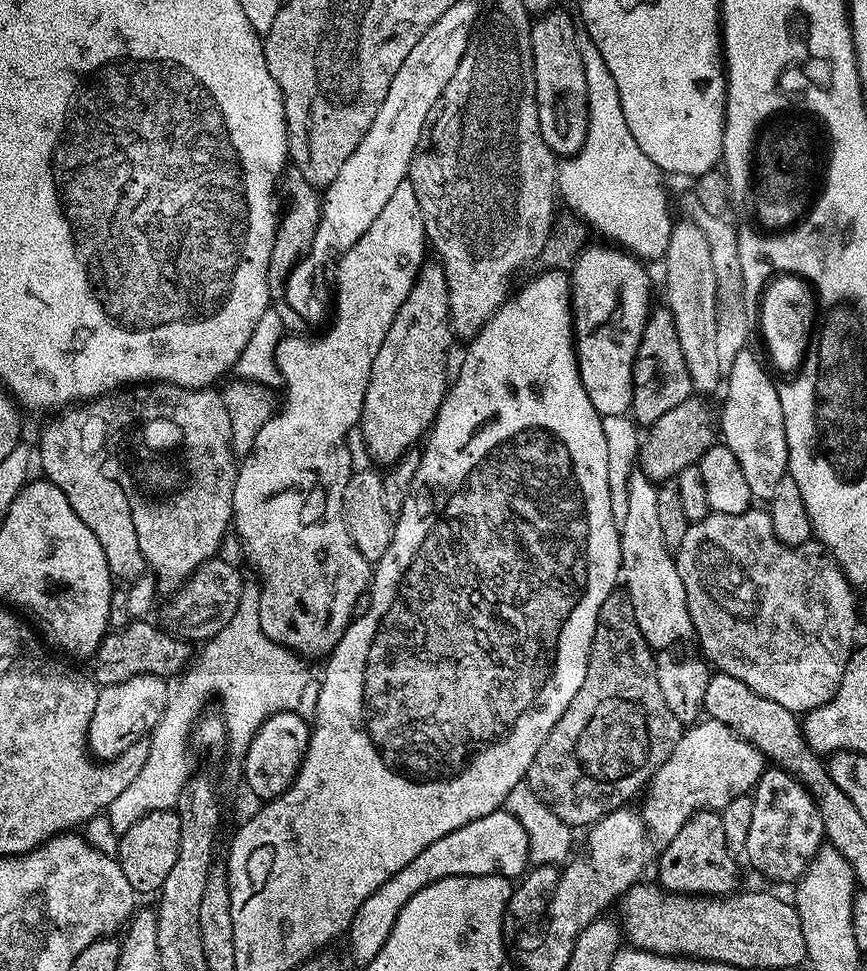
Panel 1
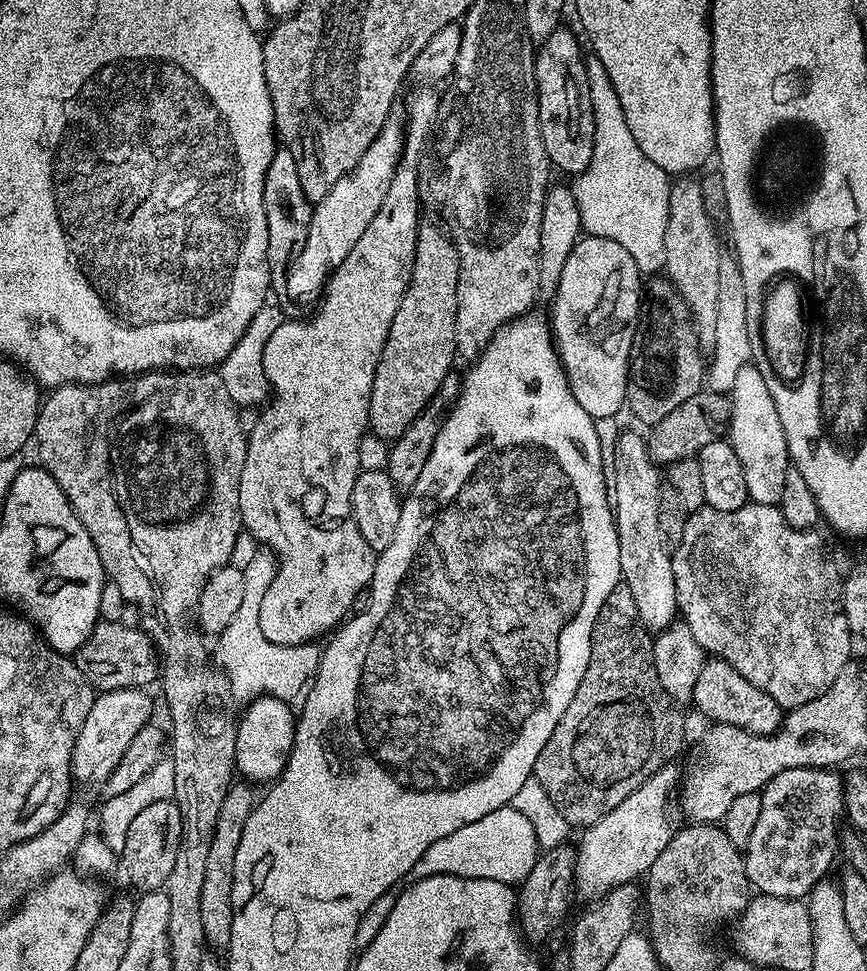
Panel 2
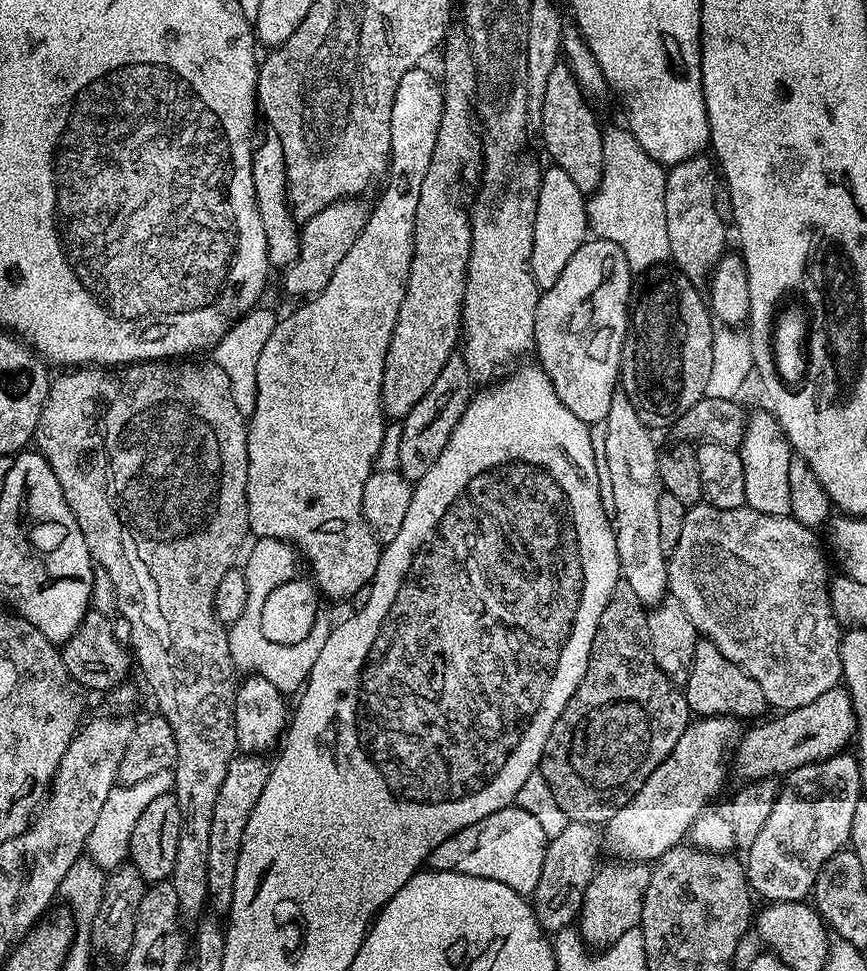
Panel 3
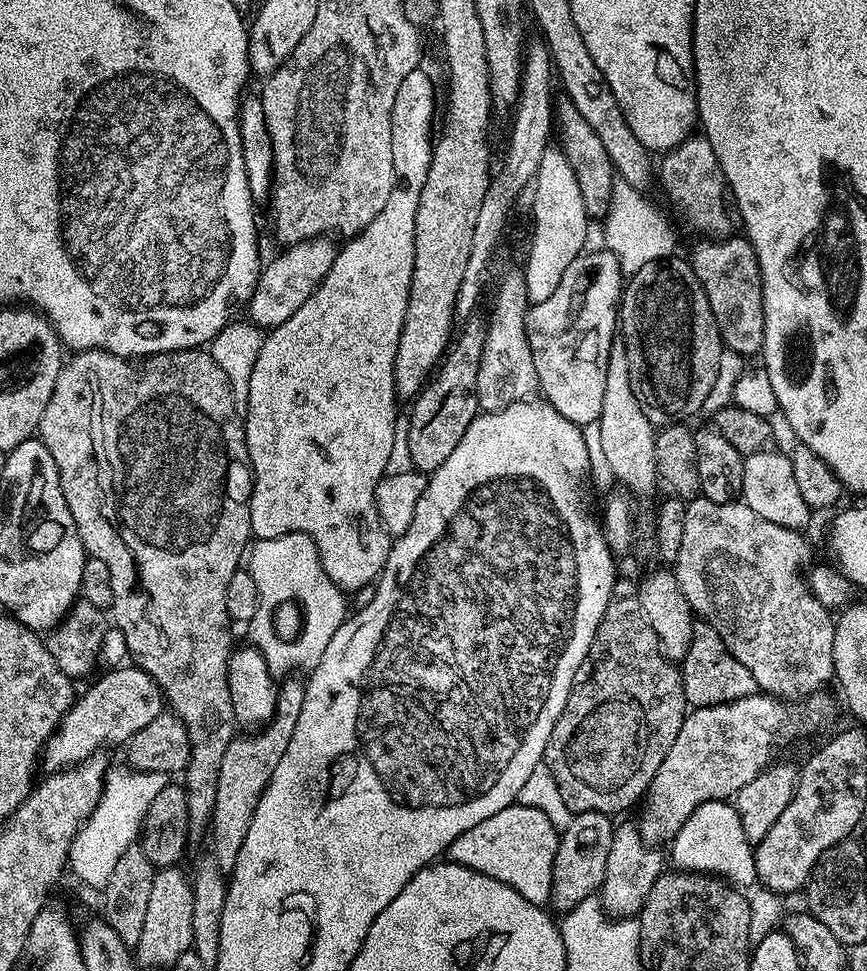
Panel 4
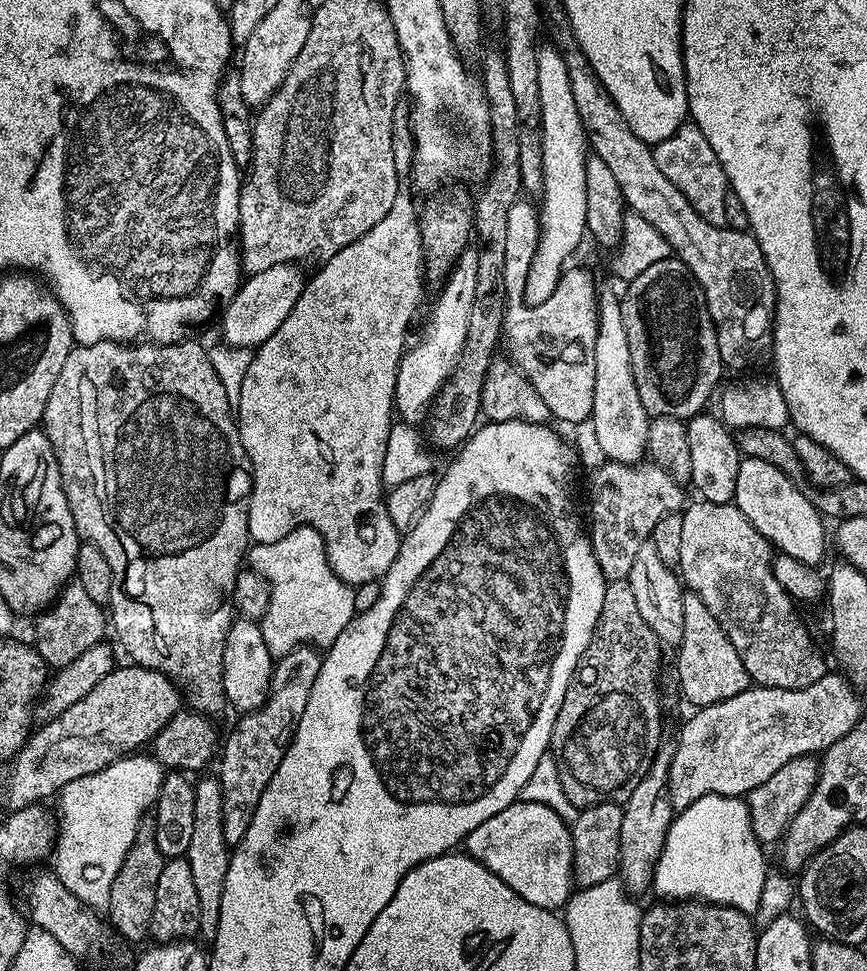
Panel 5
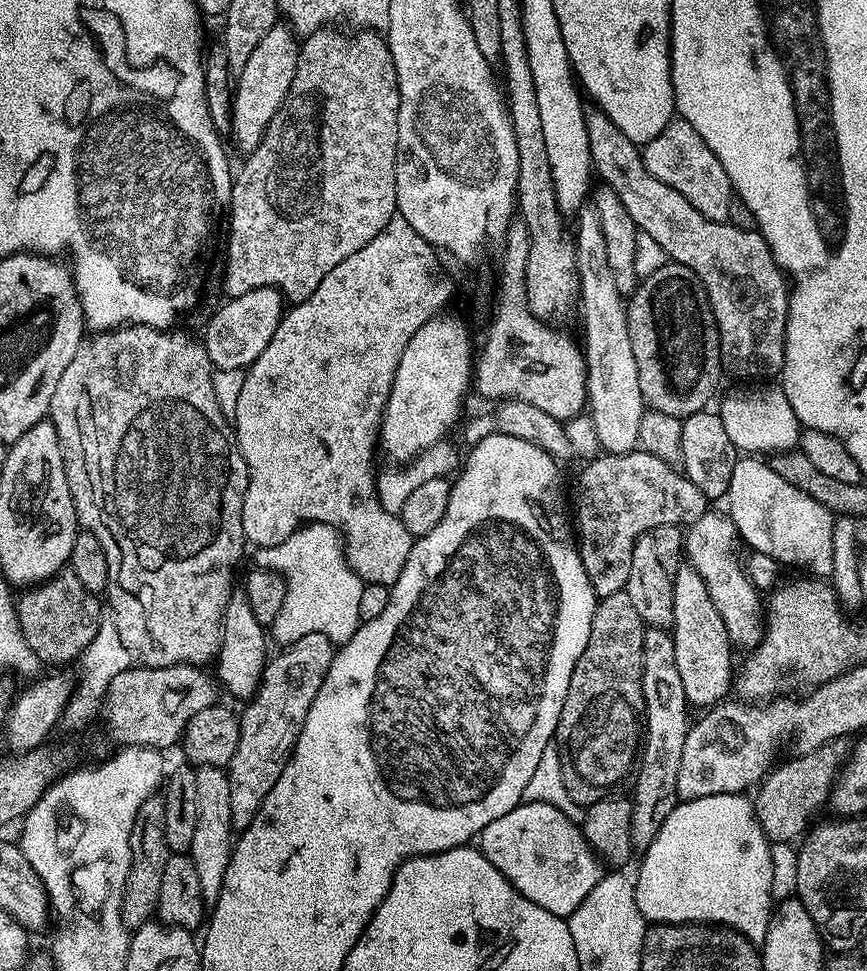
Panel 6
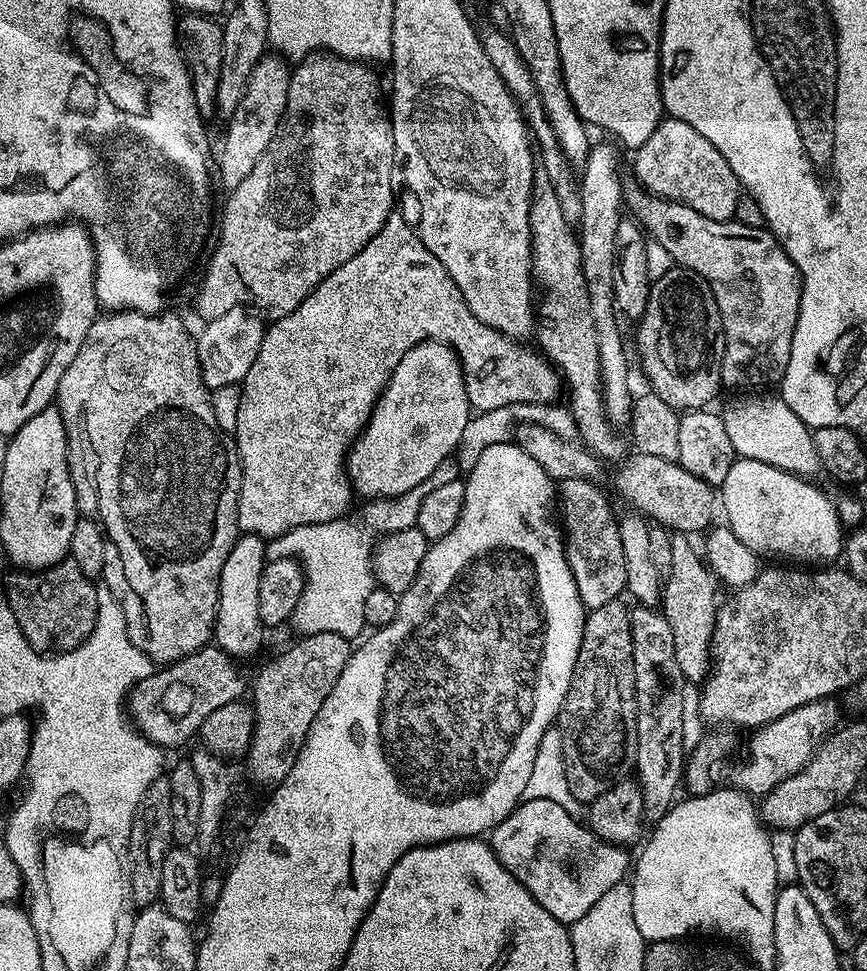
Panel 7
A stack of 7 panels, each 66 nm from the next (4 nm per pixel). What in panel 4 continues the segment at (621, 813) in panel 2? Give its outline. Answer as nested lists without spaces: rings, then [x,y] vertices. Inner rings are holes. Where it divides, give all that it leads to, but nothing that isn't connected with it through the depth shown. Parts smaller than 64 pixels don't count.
[[[827,691],[815,692],[812,696],[805,696],[799,702],[785,702],[775,696],[757,694],[735,700],[729,704],[715,704],[705,708],[692,708],[685,715],[682,722],[682,730],[678,730],[678,738],[674,738],[674,746],[670,746],[670,754],[662,758],[662,766],[658,766],[658,774],[654,774],[652,785],[646,793],[648,805],[644,813],[638,819],[639,827],[644,833],[644,840],[653,846],[670,842],[682,830],[686,818],[711,800],[727,801],[735,797],[746,782],[751,782],[769,764],[773,763],[772,751],[780,740],[780,731],[787,726],[788,720],[792,720],[792,732],[796,736],[802,736],[806,732],[818,729],[822,724],[828,724],[835,714],[836,708],[832,700],[827,696]]]

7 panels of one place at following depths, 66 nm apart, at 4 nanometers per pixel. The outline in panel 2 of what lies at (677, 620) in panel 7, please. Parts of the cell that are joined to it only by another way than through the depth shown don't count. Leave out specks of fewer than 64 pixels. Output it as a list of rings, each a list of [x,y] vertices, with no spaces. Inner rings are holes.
[[[715,658],[705,659],[702,666],[702,674],[698,674],[698,682],[694,686],[694,694],[691,703],[696,704],[696,708],[712,724],[729,724],[738,726],[755,736],[770,736],[780,728],[786,712],[780,707],[770,694],[758,690],[754,682],[746,682],[734,666],[725,660]]]

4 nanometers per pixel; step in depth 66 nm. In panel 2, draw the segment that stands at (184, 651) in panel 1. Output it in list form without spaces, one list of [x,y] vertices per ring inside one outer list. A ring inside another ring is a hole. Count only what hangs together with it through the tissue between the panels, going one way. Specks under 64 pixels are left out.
[[[101,619],[90,634],[90,638],[74,654],[78,670],[91,682],[93,689],[100,692],[122,690],[123,688],[147,689],[148,684],[155,685],[158,680],[158,653],[151,635],[143,632],[143,627],[123,628],[119,620],[108,621]]]

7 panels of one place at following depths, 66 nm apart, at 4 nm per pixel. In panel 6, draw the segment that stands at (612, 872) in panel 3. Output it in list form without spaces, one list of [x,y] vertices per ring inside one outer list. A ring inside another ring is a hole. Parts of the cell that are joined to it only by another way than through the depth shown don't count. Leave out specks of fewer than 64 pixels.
[[[645,627],[644,669],[642,670],[642,747],[635,769],[636,785],[632,788],[632,842],[643,850],[662,830],[662,822],[670,818],[676,809],[678,797],[678,769],[682,766],[682,750],[686,746],[686,734],[690,727],[690,705],[686,690],[682,690],[682,677],[678,674],[678,662],[674,662],[674,642],[667,628]]]

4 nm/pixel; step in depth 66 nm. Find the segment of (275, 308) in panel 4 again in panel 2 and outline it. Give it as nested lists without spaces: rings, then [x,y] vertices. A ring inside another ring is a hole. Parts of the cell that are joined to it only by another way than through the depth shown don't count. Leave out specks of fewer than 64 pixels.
[[[393,110],[378,138],[374,138],[366,154],[362,154],[358,166],[338,178],[338,182],[330,186],[330,194],[326,194],[326,198],[315,201],[310,218],[310,234],[306,234],[306,246],[302,246],[302,250],[288,267],[283,291],[290,299],[297,300],[300,304],[315,305],[321,299],[328,279],[338,266],[342,266],[346,254],[354,250],[354,245],[358,238],[362,238],[366,226],[374,222],[374,214],[378,214],[386,198],[386,190],[390,190],[390,182],[394,182],[396,169],[402,164],[400,155],[404,152],[406,120],[401,113],[400,116],[399,111]]]

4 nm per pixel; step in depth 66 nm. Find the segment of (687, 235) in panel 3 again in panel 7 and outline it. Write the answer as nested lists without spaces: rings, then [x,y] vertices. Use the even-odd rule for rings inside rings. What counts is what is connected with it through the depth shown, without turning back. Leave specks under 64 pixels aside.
[[[665,118],[660,121],[658,130],[654,130],[654,134],[650,134],[650,138],[646,138],[646,142],[642,142],[642,146],[635,149],[634,156],[636,172],[640,175],[639,183],[653,196],[677,200],[679,204],[706,214],[706,218],[730,220],[737,215],[736,207],[740,204],[740,196],[742,197],[740,180],[734,170],[730,170],[730,162],[726,162],[726,158],[722,158],[722,154],[718,154],[718,150],[714,150],[714,146],[710,146],[710,142],[706,142],[706,138],[698,134],[698,130],[694,130],[694,126],[686,126],[686,122],[681,120]]]

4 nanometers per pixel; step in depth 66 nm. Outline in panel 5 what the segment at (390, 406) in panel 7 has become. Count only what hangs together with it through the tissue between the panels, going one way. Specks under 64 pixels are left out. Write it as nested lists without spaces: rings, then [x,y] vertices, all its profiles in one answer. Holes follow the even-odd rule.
[[[475,247],[464,249],[443,283],[444,290],[432,310],[432,317],[429,318],[420,341],[416,345],[413,343],[400,359],[394,408],[403,423],[420,426],[428,420],[430,409],[436,404],[439,392],[458,366],[466,343],[466,330],[469,329],[474,290],[477,289],[478,260],[479,251]]]

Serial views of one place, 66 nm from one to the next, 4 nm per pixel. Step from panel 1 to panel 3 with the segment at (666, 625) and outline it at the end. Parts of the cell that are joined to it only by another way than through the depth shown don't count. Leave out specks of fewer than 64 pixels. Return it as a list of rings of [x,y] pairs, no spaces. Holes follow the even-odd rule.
[[[618,390],[614,394],[614,398],[610,402],[610,414],[604,420],[606,424],[606,463],[611,477],[611,485],[614,486],[614,506],[611,508],[611,515],[614,517],[614,551],[618,554],[618,562],[620,563],[620,575],[626,582],[630,582],[630,586],[634,589],[634,594],[638,594],[645,606],[655,606],[664,599],[668,592],[668,556],[662,550],[662,541],[658,535],[658,498],[661,494],[660,475],[658,474],[658,462],[660,461],[658,455],[658,447],[652,441],[653,433],[650,431],[648,425],[642,422],[642,418],[638,418],[638,410],[634,410],[634,406],[630,402],[630,398],[623,390]]]

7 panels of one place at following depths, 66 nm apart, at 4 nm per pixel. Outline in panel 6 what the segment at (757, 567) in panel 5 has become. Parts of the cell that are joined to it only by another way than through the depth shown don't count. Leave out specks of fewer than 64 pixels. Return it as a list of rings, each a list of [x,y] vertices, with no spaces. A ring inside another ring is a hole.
[[[710,510],[687,525],[684,534],[686,560],[694,570],[698,570],[698,574],[702,574],[714,607],[718,614],[722,614],[722,622],[726,622],[729,640],[733,645],[740,647],[741,644],[744,650],[751,650],[764,636],[766,608],[762,603],[761,589],[752,584],[741,558],[736,557],[738,533],[734,522],[723,511],[720,512]]]

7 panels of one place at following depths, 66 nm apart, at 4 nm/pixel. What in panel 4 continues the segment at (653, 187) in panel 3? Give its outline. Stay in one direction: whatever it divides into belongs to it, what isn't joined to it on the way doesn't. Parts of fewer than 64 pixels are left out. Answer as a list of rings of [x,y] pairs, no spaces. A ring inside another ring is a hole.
[[[617,182],[612,191],[610,206],[602,217],[607,251],[618,258],[618,266],[625,277],[634,275],[649,262],[658,262],[673,255],[676,248],[676,232],[672,224],[644,197],[639,188],[625,182]]]

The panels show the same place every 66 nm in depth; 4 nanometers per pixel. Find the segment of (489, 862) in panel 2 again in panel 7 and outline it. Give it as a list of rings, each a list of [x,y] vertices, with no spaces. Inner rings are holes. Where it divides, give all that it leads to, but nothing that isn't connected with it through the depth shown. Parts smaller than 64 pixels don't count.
[[[546,798],[524,800],[517,804],[516,809],[498,827],[492,829],[490,843],[496,861],[510,870],[510,874],[514,874],[518,882],[522,882],[522,886],[530,890],[532,897],[565,926],[571,926],[575,920],[582,918],[582,914],[586,914],[586,910],[590,910],[590,906],[594,906],[594,902],[598,902],[598,898],[602,898],[606,890],[621,883],[630,872],[627,847],[600,840],[591,828],[570,818],[570,814],[562,810],[562,806]]]

